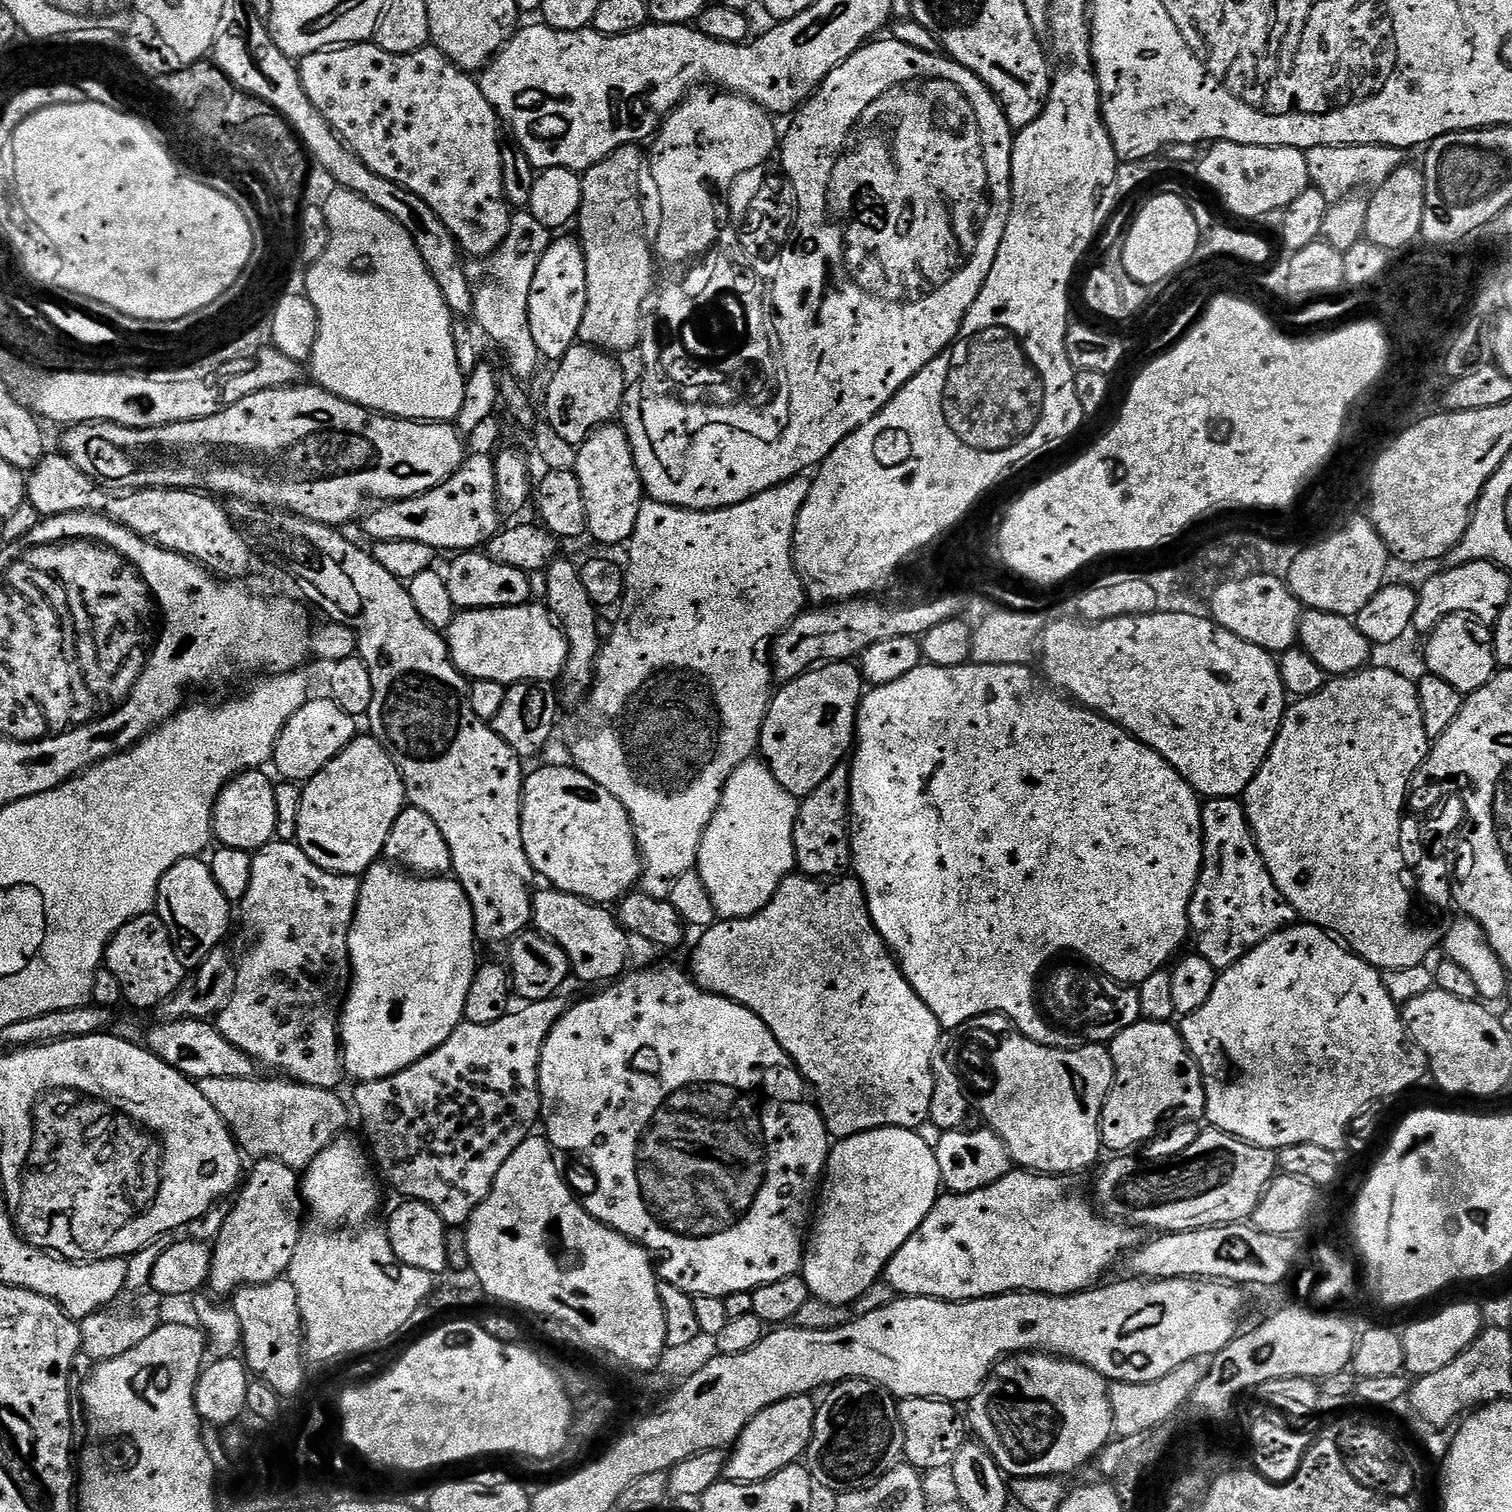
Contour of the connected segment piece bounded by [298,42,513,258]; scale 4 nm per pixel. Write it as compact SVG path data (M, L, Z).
M375 42L337 46L323 52L315 52L303 57L299 61L298 67L300 69L300 85L306 92L306 98L310 100L312 107L319 112L328 125L336 131L336 135L344 141L350 151L362 162L366 162L366 166L370 166L370 170L374 170L374 174L382 174L382 178L390 178L390 182L398 182L398 186L406 186L406 190L418 194L418 198L422 198L422 202L426 202L430 206L430 210L434 210L434 214L438 214L438 218L442 218L442 222L450 230L450 234L469 257L471 257L470 255L473 258L489 256L504 241L513 213L510 211L508 201L504 198L504 158L502 143L500 144L501 125L498 123L496 109L490 106L488 99L482 94L479 83L469 73L462 68L457 68L434 46L419 48L416 52L399 56L382 50Z

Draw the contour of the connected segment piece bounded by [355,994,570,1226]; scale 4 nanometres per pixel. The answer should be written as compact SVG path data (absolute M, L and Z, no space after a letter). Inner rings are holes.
M557 994L550 997L549 1000L533 1000L525 1003L520 1006L524 1008L518 1009L517 1012L515 1010L509 1011L507 1015L498 1018L496 1022L490 1022L489 1025L462 1022L452 1031L450 1038L446 1038L446 1042L442 1042L442 1046L438 1046L418 1062L406 1066L406 1070L381 1080L366 1080L355 1085L356 1108L360 1111L360 1124L364 1127L365 1136L363 1139L370 1149L371 1159L374 1161L379 1175L385 1181L388 1179L401 1192L401 1197L417 1200L430 1206L444 1219L445 1225L467 1225L474 1210L478 1210L480 1203L490 1194L490 1190L494 1186L494 1178L498 1178L498 1170L502 1170L506 1158L510 1158L510 1154L514 1154L514 1150L518 1150L518 1146L522 1146L522 1142L533 1135L535 1128L532 1127L535 1124L537 1127L540 1120L540 1055L550 1030L562 1019L570 1007L569 1001L564 1001L562 997L563 995Z

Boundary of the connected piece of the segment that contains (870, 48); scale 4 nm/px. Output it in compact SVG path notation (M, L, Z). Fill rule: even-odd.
M884 38L873 39L863 48L859 48L820 83L819 88L800 105L798 114L791 117L792 125L778 149L778 156L784 160L784 164L788 164L788 172L796 176L796 188L800 188L800 192L808 192L809 196L808 200L804 200L804 212L800 212L800 228L804 228L804 240L796 240L796 248L792 248L792 252L784 256L784 268L780 268L780 280L776 280L776 301L780 304L780 317L783 318L782 322L778 322L778 327L785 333L800 332L800 353L795 347L786 348L786 354L790 357L788 376L792 376L791 426L780 436L771 436L761 431L755 436L744 436L744 432L739 432L740 428L732 428L732 432L728 432L728 420L724 420L720 412L708 412L708 408L680 408L678 403L668 404L667 401L652 400L651 403L644 404L641 412L638 395L628 392L622 407L622 427L628 435L647 499L675 508L713 512L715 508L729 508L738 502L746 502L778 486L791 476L799 476L823 464L826 457L851 432L875 418L902 390L902 386L910 382L910 378L917 376L934 357L941 356L955 344L964 315L970 310L970 306L974 306L982 286L986 286L990 266L994 266L994 258L998 258L998 246L1002 246L1002 238L1008 225L1016 132L1010 126L999 98L990 90L990 86L986 86L986 82L982 82L982 78L978 78L978 74L974 74L974 70L966 70L966 66L962 66L947 54L923 52L893 38L880 39ZM917 80L941 80L944 83L941 85L951 86L970 102L980 129L988 191L995 207L980 224L974 254L966 264L957 269L950 282L946 282L946 286L920 300L897 302L870 295L849 277L846 267L845 229L828 221L828 183L833 183L837 159L846 148L844 139L855 126L856 120L858 124L867 108L882 94ZM684 424L708 424L708 428L704 428L704 432L700 432L700 440L696 440L696 457L688 459L688 472L684 472L684 480L676 480L658 458L653 441L649 439L648 428L664 436L664 432L672 432L672 428L684 428Z

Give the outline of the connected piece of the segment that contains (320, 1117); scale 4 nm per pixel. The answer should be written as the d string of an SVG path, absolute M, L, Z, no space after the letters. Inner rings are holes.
M202 1078L199 1086L206 1102L218 1110L233 1140L252 1158L281 1160L303 1170L341 1135L348 1124L348 1108L333 1089L297 1084L291 1078Z

